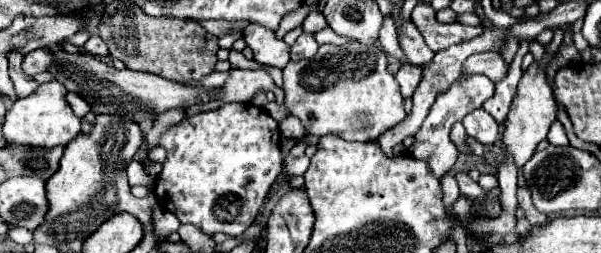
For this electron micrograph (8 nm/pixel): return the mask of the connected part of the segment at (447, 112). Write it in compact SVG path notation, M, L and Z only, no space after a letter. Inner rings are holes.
M477 73L477 75L463 75L463 77L453 85L453 89L449 89L447 93L443 93L443 95L437 97L437 101L435 101L433 107L429 109L429 115L425 117L421 129L415 133L413 145L407 149L407 155L413 157L413 159L419 159L419 161L425 161L427 167L429 167L429 171L431 171L437 179L441 179L445 173L451 171L451 167L455 165L457 155L459 155L457 147L455 147L453 141L449 139L449 131L451 131L453 123L455 123L455 121L461 121L467 113L471 113L473 109L481 107L483 101L493 95L493 91L495 91L495 83L493 83L489 77L485 77L485 75L481 75L481 73Z

